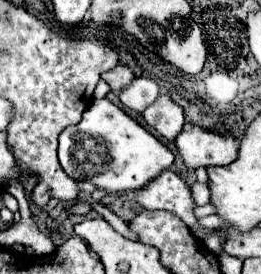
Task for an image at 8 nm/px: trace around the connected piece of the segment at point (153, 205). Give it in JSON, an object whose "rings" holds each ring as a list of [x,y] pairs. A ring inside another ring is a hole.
{"rings":[[[173,171],[159,173],[153,181],[149,181],[143,189],[135,193],[135,199],[145,209],[165,209],[175,213],[181,221],[185,221],[187,227],[191,229],[199,227],[197,217],[193,215],[195,201],[191,197],[191,189]]]}

